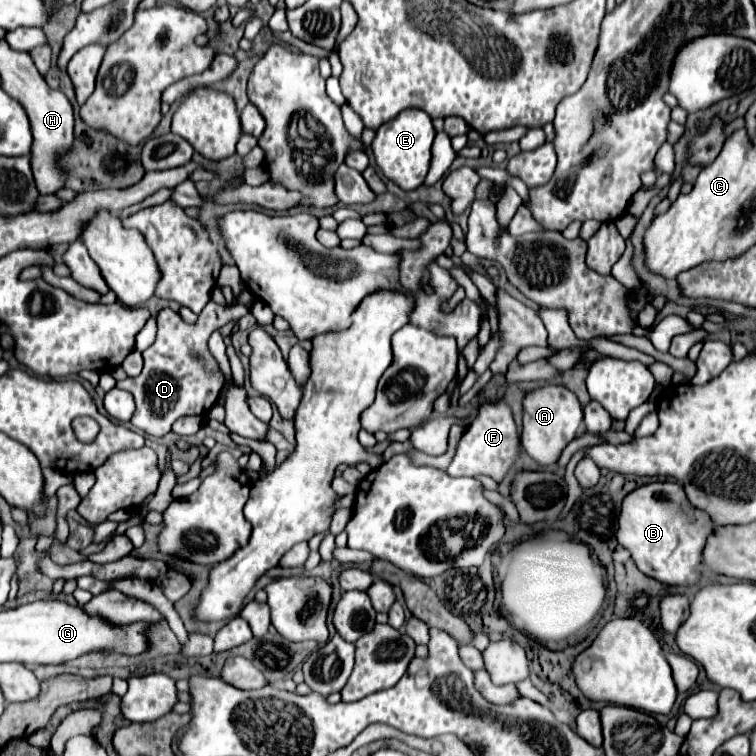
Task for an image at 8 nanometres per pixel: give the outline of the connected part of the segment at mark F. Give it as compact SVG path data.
M495 402L481 406L477 418L467 426L459 448L453 456L451 466L447 468L449 476L491 476L493 480L501 480L505 474L515 470L515 456L519 452L519 440L517 440L517 426L513 422L511 410L505 402Z

